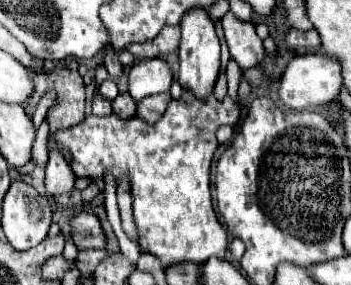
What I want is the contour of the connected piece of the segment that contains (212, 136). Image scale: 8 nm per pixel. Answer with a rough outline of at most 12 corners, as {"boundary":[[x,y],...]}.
{"boundary":[[184,91],[156,125],[90,115],[54,135],[78,177],[132,179],[162,267],[224,259],[210,199],[218,125]]}

